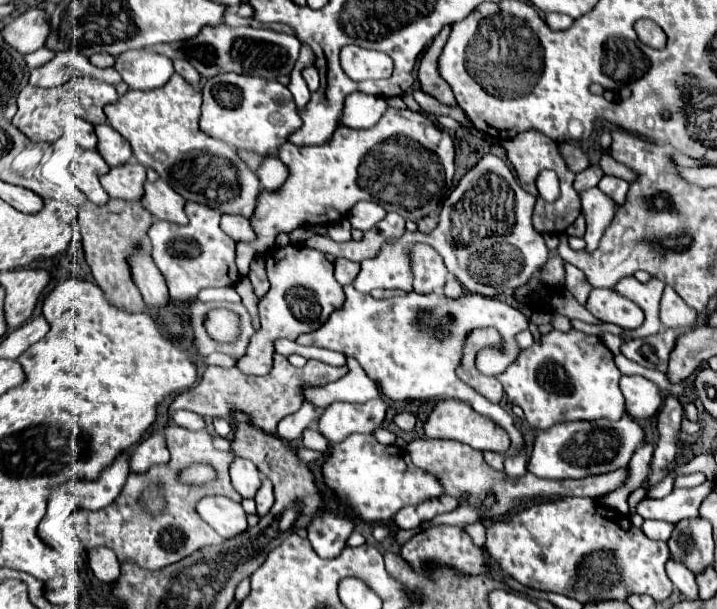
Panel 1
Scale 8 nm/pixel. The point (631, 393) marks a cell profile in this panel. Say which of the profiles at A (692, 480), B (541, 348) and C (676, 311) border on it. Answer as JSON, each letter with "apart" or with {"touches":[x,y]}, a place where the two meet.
{"A":"apart","B":{"touches":[622,394]},"C":"apart"}

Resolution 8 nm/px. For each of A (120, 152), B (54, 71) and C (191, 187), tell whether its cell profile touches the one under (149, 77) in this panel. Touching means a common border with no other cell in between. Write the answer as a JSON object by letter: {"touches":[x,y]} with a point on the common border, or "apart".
{"A":"apart","B":{"touches":[118,73]},"C":{"touches":[154,88]}}

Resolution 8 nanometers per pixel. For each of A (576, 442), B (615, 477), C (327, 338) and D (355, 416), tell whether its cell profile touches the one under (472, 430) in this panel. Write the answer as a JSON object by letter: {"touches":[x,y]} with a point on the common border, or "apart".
{"A":"apart","B":{"touches":[455,440]},"C":{"touches":[481,415]},"D":"apart"}

